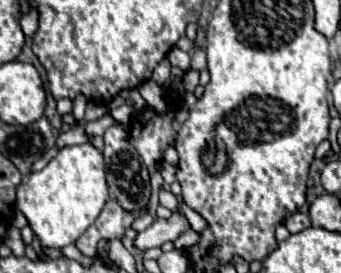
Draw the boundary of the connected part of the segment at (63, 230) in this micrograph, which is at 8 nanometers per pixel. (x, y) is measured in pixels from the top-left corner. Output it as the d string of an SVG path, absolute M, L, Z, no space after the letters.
M90 143L62 147L58 155L16 191L16 208L26 215L28 225L42 247L62 249L72 245L100 215L108 199L108 185L104 181L104 159Z

